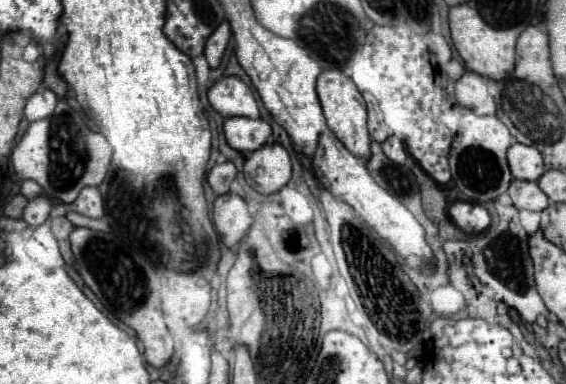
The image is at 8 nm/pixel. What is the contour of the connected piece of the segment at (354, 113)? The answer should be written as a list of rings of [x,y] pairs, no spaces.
[[[328,69],[318,77],[316,91],[318,91],[318,99],[320,99],[320,105],[322,105],[330,131],[344,143],[344,147],[350,153],[354,153],[354,157],[368,161],[370,159],[370,135],[368,135],[368,127],[366,127],[366,103],[364,103],[362,93],[352,83],[352,79],[348,79],[338,69]]]

